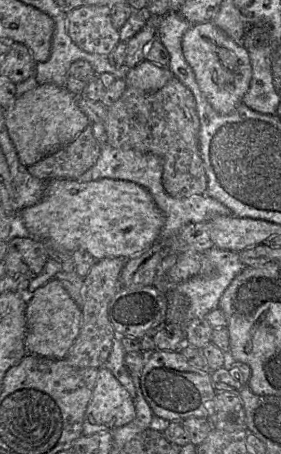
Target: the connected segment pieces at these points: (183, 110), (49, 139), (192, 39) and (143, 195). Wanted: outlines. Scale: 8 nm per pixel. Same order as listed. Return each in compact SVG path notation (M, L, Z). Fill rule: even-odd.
M173 77L160 90L146 93L133 87L127 87L122 96L107 108L104 123L107 143L118 149L133 149L149 152L163 160L162 184L165 192L174 198L185 198L203 194L207 189L207 177L199 150L200 120L193 93Z
M38 84L18 97L11 108L5 109L5 128L24 166L29 167L66 146L90 124L89 118L78 107L76 96L66 87Z
M211 21L194 24L184 33L182 51L202 94L213 109L222 115L232 113L242 102L251 83L249 51L236 44Z
M52 179L46 183L45 194L40 202L21 210L16 216L20 220L21 225L24 227L25 232L37 239L50 239L60 245L68 252L76 250L85 250L89 252L97 261L104 258L122 258L130 259L137 256L151 248L153 243L161 240L162 230L165 223L165 216L162 211L157 207L150 192L144 187L127 180L120 179L100 179L90 182L80 182L76 179Z

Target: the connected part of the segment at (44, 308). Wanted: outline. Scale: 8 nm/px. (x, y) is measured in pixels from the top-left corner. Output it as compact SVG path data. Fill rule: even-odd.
M51 279L28 295L25 338L28 354L50 359L65 359L79 334L81 322L81 307L76 304L58 279Z

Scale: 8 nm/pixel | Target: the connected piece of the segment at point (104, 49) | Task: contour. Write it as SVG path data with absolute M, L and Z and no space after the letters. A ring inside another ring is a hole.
M108 6L75 8L66 13L66 25L73 42L88 53L108 56L121 41Z

